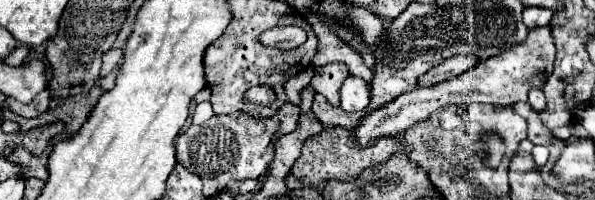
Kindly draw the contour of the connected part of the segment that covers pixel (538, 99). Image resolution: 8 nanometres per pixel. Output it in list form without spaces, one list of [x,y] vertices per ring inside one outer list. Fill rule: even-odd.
[[[532,88],[532,90],[530,90],[528,102],[532,104],[532,108],[534,108],[536,112],[540,112],[540,110],[546,108],[546,98],[544,98],[544,92],[542,92],[540,88]]]

